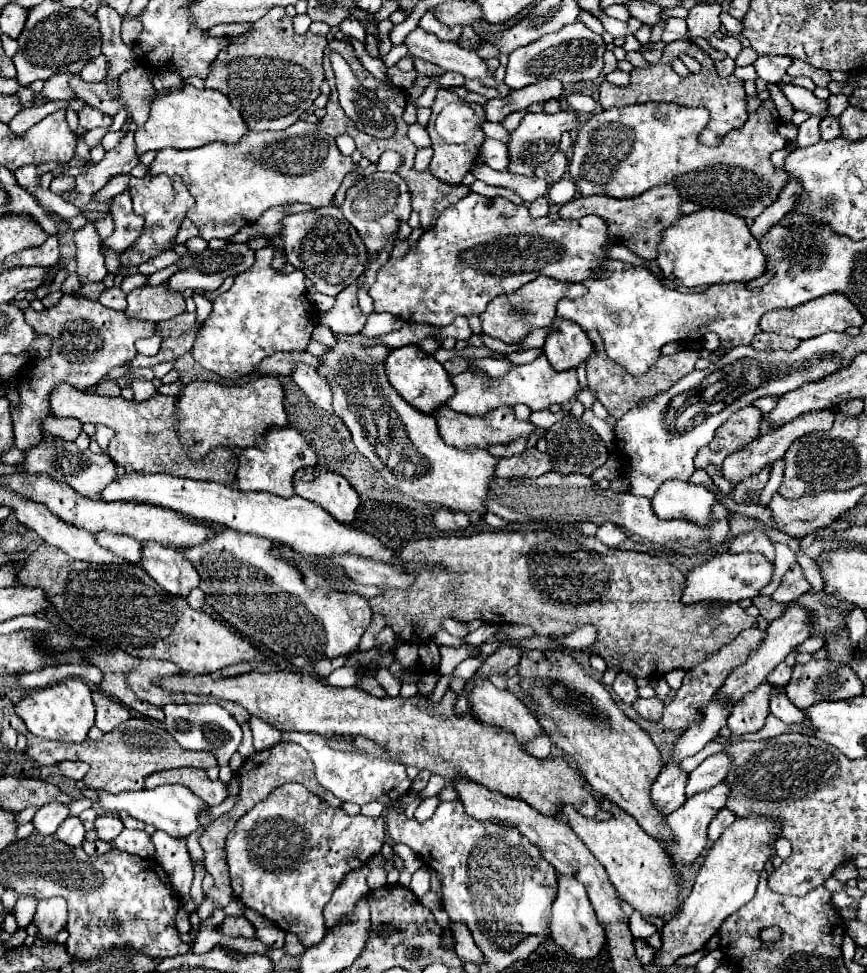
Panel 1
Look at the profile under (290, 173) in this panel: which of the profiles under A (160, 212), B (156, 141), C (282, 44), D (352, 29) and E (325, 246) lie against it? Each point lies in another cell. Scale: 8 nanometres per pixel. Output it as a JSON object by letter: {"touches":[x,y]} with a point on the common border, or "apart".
{"A":{"touches":[183,181]},"B":{"touches":[204,145]},"C":{"touches":[273,130]},"D":"apart","E":{"touches":[323,206]}}

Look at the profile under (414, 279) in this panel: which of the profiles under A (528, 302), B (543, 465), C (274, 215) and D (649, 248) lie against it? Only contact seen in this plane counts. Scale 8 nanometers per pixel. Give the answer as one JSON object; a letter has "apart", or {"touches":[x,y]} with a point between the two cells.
{"A":{"touches":[527,283]},"B":"apart","C":"apart","D":{"touches":[595,215]}}

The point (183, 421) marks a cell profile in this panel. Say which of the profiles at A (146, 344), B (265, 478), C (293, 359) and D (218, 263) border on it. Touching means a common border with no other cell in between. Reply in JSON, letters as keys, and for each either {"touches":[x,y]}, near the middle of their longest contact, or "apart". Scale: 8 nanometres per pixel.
{"A":"apart","B":{"touches":[263,436]},"C":{"touches":[269,374]},"D":"apart"}

